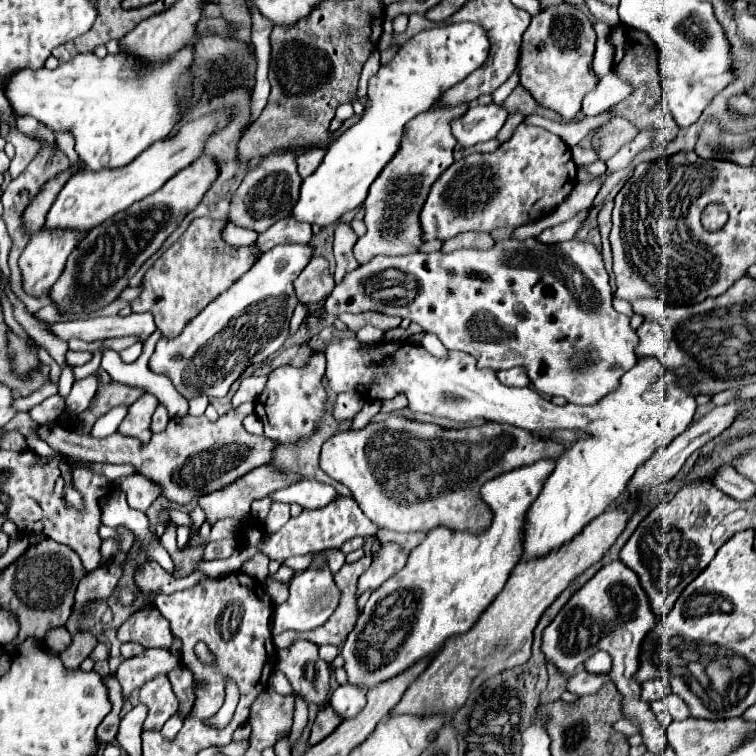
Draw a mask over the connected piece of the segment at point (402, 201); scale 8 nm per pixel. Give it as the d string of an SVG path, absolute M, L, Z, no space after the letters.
M467 106L457 108L437 108L415 116L405 126L405 136L401 138L401 148L397 156L389 160L389 164L381 170L381 176L371 184L367 206L365 206L365 226L367 232L355 244L355 258L359 264L369 262L373 256L405 256L421 248L423 232L421 232L421 208L429 196L429 188L435 180L453 164L453 148L455 138L451 134L449 122L461 116Z

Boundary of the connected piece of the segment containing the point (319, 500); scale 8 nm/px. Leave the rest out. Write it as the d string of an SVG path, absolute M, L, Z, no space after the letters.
M303 480L303 482L291 484L283 490L269 494L269 498L273 498L275 502L287 502L287 504L297 502L303 508L323 508L335 496L337 496L337 492L333 486L329 486L325 482L317 482L317 480Z

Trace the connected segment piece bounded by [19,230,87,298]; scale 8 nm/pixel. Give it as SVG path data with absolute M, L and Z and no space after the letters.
M41 230L33 236L33 240L27 244L25 252L19 258L19 268L21 268L21 282L23 282L23 290L29 296L43 296L61 276L63 268L65 268L65 260L69 256L69 252L77 246L77 242L85 236L87 232L49 232L49 230Z

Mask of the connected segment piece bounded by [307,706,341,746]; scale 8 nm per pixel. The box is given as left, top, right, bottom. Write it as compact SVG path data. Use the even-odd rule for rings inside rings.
M331 706L319 710L319 714L317 714L317 718L315 718L313 726L311 726L311 736L309 736L309 740L307 740L307 746L313 746L313 744L321 742L323 738L327 738L339 724L341 724L341 720L339 720L339 716L333 712Z

